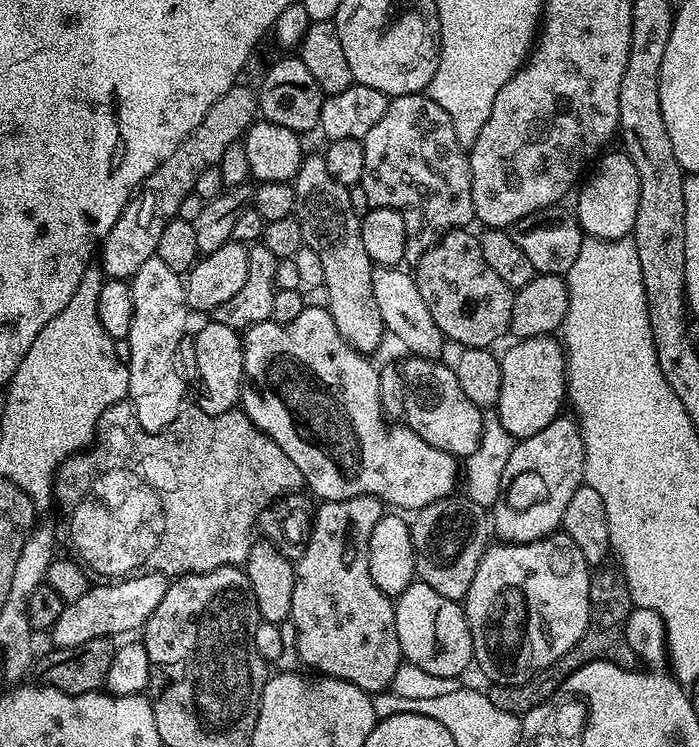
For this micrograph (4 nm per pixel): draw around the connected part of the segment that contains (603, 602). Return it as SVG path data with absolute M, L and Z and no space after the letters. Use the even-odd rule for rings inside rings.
M601 567L590 582L590 618L586 626L586 634L582 634L582 638L578 638L578 642L573 648L566 650L566 654L562 654L562 658L558 658L550 666L538 670L526 682L492 684L487 689L487 693L490 702L494 702L494 706L498 706L498 710L506 710L506 714L524 717L530 710L546 703L560 689L562 682L566 682L566 678L570 678L570 674L574 674L579 668L595 660L605 660L618 665L619 668L629 670L637 667L638 653L632 649L626 638L626 622L634 607L628 583L619 567L608 567Z

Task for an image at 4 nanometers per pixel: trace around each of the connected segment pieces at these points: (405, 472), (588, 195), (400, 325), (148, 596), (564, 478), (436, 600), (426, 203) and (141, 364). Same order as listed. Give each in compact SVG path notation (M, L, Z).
M305 307L302 310L302 314L298 314L298 318L294 318L294 322L286 322L285 324L279 324L272 319L263 320L254 326L243 329L242 339L244 342L244 353L242 354L244 387L240 390L242 410L254 422L254 426L258 426L258 430L265 432L274 442L278 442L278 446L282 446L282 451L286 453L286 458L290 458L290 462L294 462L294 466L298 466L298 470L302 470L302 478L304 479L307 491L313 497L325 501L349 500L359 496L376 496L385 505L391 506L393 504L396 507L393 509L396 510L404 510L400 508L419 510L430 506L430 502L438 502L443 496L453 495L457 491L457 457L446 454L446 450L438 450L438 446L430 446L430 442L425 442L423 438L418 438L418 434L414 434L412 428L401 426L401 428L388 429L384 425L386 417L380 410L377 365L375 363L372 365L368 361L371 359L365 353L354 350L342 338L342 334L338 334L338 330L334 326L334 318L328 313L327 307Z
M623 150L607 152L595 161L594 167L587 173L588 181L586 176L579 185L580 197L576 200L574 215L589 237L618 240L631 233L638 214L638 170L634 170L634 162L630 162Z
M403 267L372 269L374 282L374 302L378 302L378 314L382 314L382 322L389 333L392 332L405 344L414 356L439 357L446 345L446 337L440 333L434 318L430 318L430 310L426 310L426 302L416 285L416 277L411 271L403 272Z
M141 571L127 578L116 578L111 582L100 582L100 585L89 587L82 598L73 604L65 604L58 622L50 629L52 644L58 648L80 646L82 642L90 642L90 638L120 638L143 629L144 624L154 614L158 602L162 602L162 594L166 594L170 580L161 572Z
M561 414L557 416L554 422L550 422L550 426L546 426L544 430L538 430L538 434L534 434L530 438L513 443L510 459L506 462L506 470L502 470L502 478L500 479L501 489L495 493L494 503L490 509L490 524L501 541L510 544L523 544L526 540L541 540L544 536L551 536L563 525L564 515L566 514L566 505L570 503L570 498L574 494L574 490L578 490L580 485L584 483L584 443L580 437L580 426L575 419L569 418L567 415Z
M423 582L409 584L404 592L395 597L394 603L401 657L438 678L463 677L468 664L470 668L474 660L465 609Z
M424 92L391 97L386 106L386 114L382 114L382 119L370 129L370 134L366 134L363 141L366 150L366 170L362 170L359 184L366 190L366 198L371 207L393 208L398 210L398 214L402 214L402 218L406 222L406 254L404 259L409 265L415 266L422 258L422 254L426 254L426 250L433 248L447 232L467 229L468 223L473 223L476 211L472 201L472 175L470 174L468 152L458 142L458 134L454 134L454 122L450 122L450 114L446 114L446 110L442 110L442 106L438 106L438 102L431 100Z
M155 255L150 258L150 262L142 265L142 270L138 270L138 274L134 274L131 278L132 297L134 298L134 322L130 322L130 334L128 341L130 342L130 362L128 365L128 394L127 399L132 400L132 412L136 415L136 420L140 423L138 426L140 432L165 432L174 422L174 418L178 418L181 408L185 407L184 388L186 382L182 378L178 378L178 373L174 370L174 350L178 350L178 342L182 342L186 338L184 332L188 328L188 316L190 317L190 309L188 306L188 295L184 292L184 280L181 273L170 270L170 266L166 266L166 262L162 262Z

